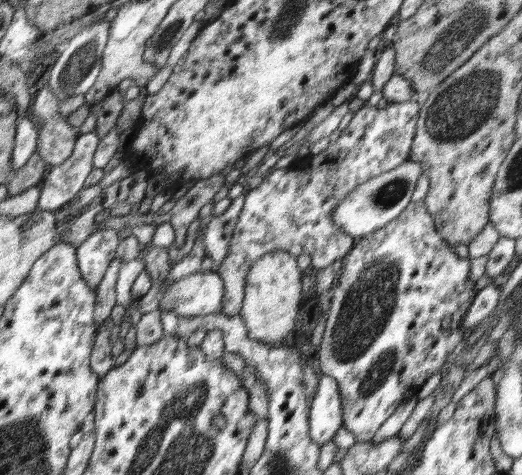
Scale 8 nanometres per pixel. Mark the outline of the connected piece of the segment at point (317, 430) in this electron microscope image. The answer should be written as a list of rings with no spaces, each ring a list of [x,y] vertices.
[[[328,375],[319,377],[317,391],[309,407],[309,437],[319,445],[332,440],[336,431],[343,426],[343,408],[338,383]]]

